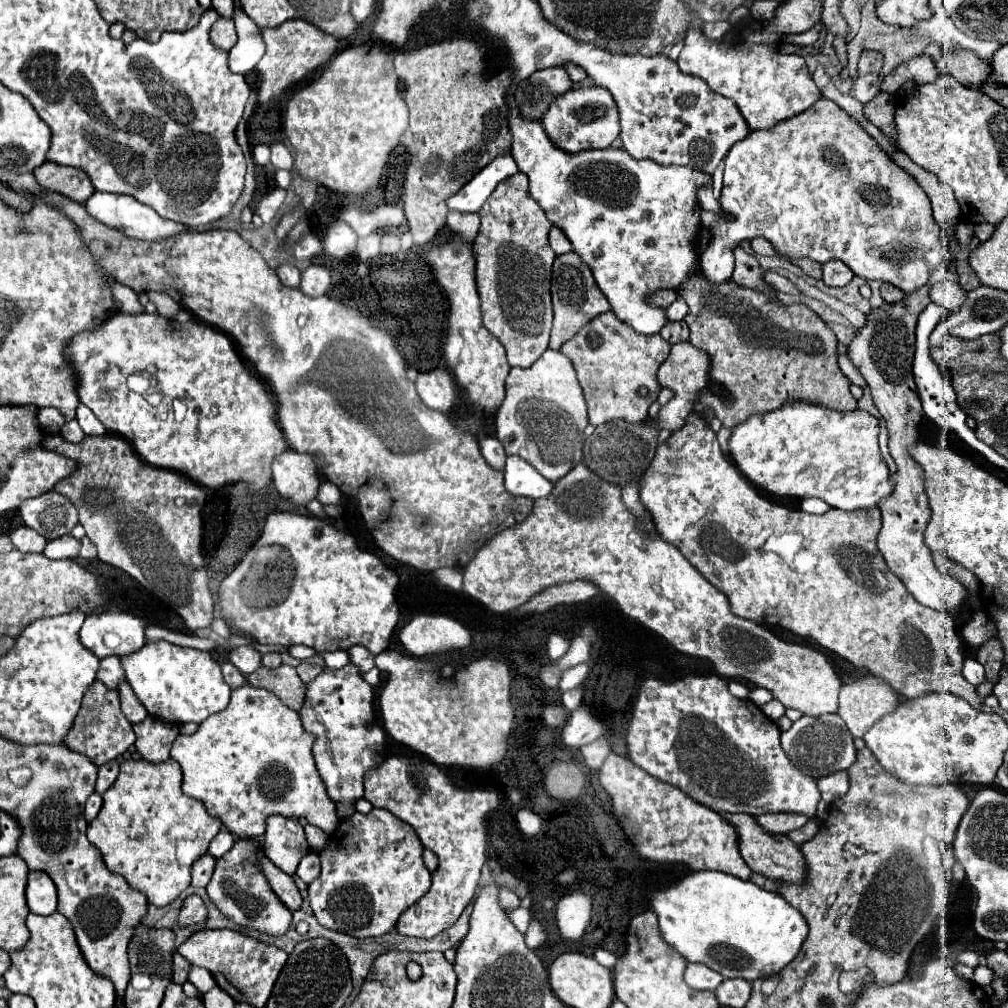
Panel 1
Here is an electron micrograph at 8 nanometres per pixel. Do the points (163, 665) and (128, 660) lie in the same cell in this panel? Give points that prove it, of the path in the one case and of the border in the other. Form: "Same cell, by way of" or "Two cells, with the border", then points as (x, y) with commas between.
Same cell, by way of (145, 666)

